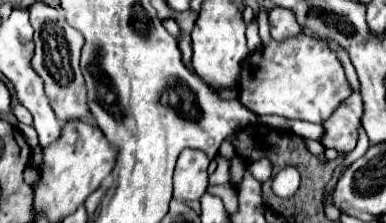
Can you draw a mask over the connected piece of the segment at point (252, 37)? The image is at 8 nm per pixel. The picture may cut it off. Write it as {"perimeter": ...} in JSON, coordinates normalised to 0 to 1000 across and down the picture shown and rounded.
{"perimeter":[[[655,85],[640,121],[640,202],[645,202],[650,238],[676,211],[676,175],[671,175],[671,148],[666,148],[666,85]]]}

